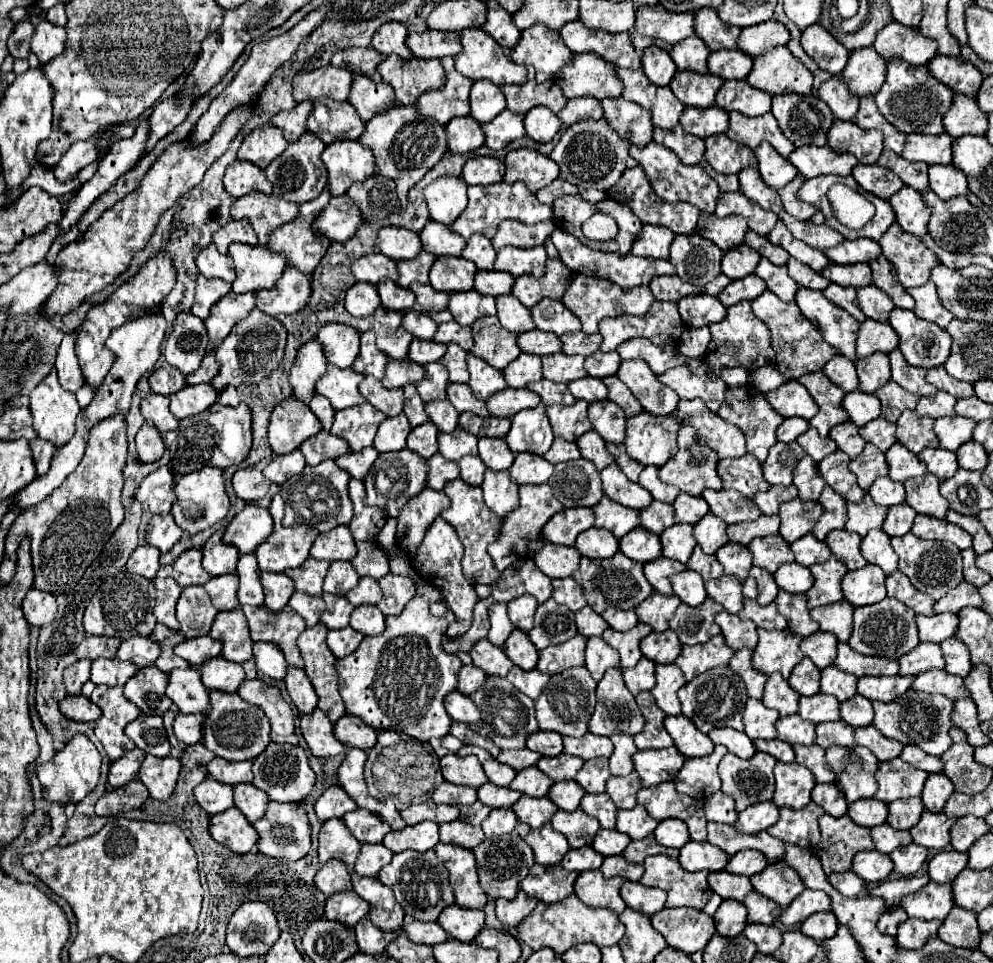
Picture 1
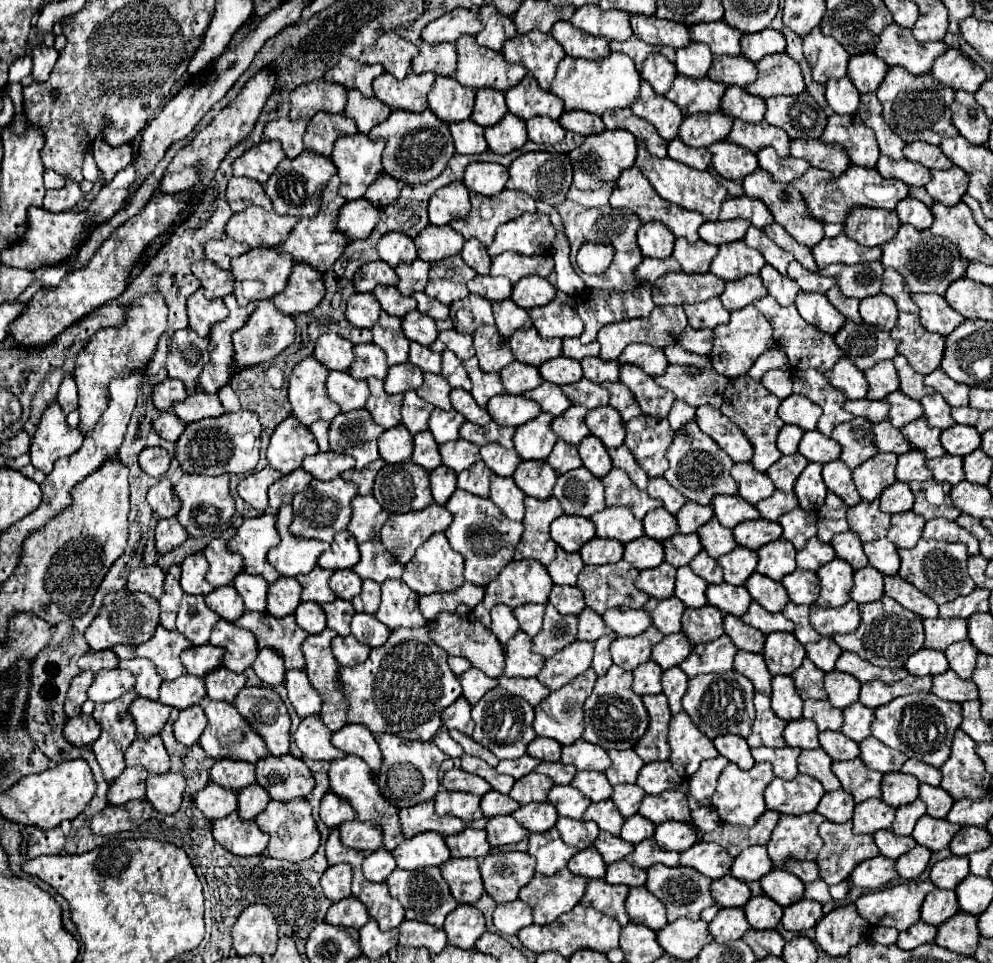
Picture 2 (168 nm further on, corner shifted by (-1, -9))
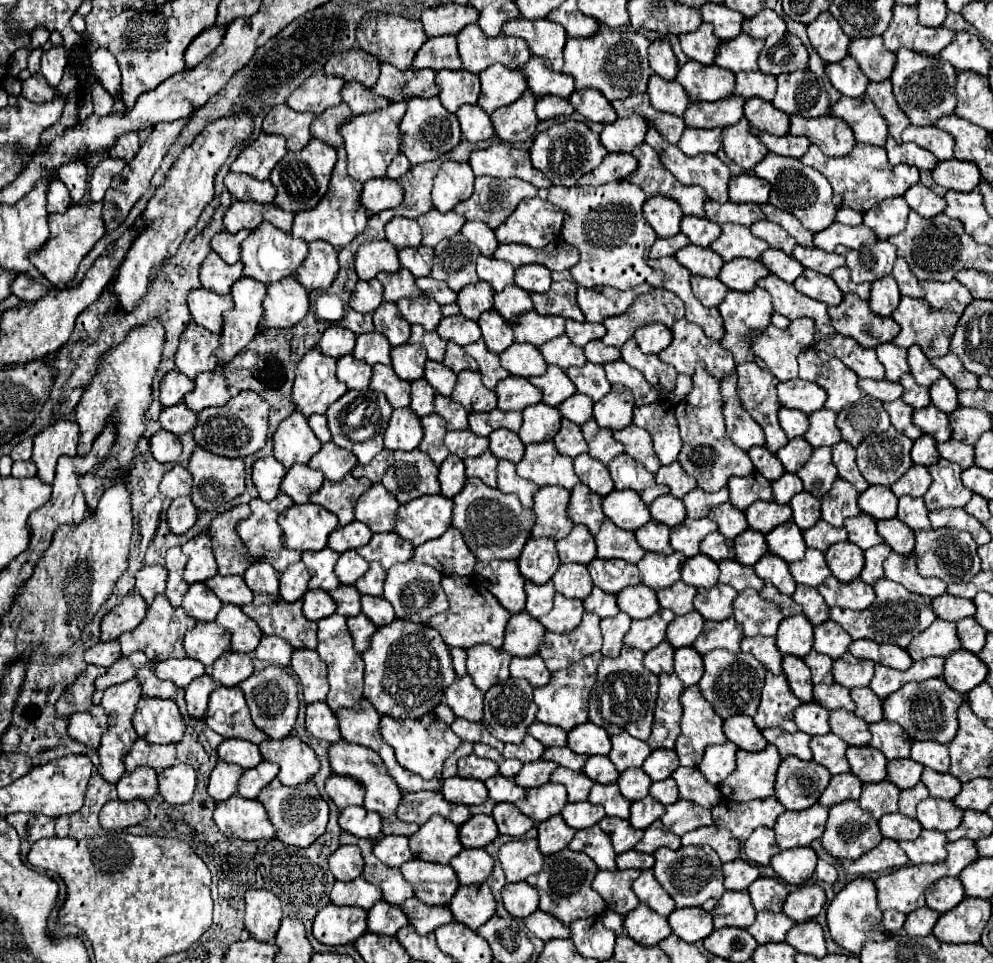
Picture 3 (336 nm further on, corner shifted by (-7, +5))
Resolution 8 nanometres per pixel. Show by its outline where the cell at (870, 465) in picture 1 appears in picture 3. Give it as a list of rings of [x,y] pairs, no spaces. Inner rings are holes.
[[[890,426],[886,432],[870,434],[868,438],[864,438],[864,442],[860,442],[860,446],[856,448],[856,466],[868,484],[892,486],[914,464],[910,458],[910,450],[912,450],[912,440],[902,432],[898,432],[894,426]]]

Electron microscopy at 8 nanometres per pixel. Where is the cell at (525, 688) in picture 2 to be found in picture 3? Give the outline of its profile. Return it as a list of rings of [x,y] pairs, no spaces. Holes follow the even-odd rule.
[[[538,654],[528,656],[528,658],[514,658],[510,664],[510,674],[512,674],[512,678],[528,680],[530,686],[534,686],[534,688],[546,686],[550,680],[550,672],[546,670],[546,666]]]

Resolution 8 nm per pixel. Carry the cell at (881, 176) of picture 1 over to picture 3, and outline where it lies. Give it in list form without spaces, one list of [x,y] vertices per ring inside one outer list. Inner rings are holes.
[[[810,144],[808,154],[804,154],[800,162],[816,168],[820,174],[828,178],[828,182],[834,188],[834,204],[838,208],[852,208],[862,214],[886,198],[902,196],[910,186],[914,186],[920,180],[920,172],[914,166],[904,166],[904,164],[890,166],[886,158],[886,150],[882,146],[856,144],[848,156],[830,158],[824,152],[820,152],[818,146]]]

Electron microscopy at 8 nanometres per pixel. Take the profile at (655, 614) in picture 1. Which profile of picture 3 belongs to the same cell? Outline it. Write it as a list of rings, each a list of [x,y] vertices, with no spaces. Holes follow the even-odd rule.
[[[678,580],[676,584],[664,588],[664,590],[658,590],[658,602],[662,608],[668,608],[672,610],[676,616],[682,616],[682,614],[690,614],[694,610],[692,606],[692,600],[694,600],[694,594],[696,594],[696,588],[694,586],[688,586],[686,582]]]

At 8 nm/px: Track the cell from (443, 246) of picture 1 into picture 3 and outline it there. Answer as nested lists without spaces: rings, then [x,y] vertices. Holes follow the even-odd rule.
[[[432,208],[430,212],[426,212],[424,216],[418,218],[418,224],[422,228],[422,244],[424,246],[436,246],[440,240],[450,238],[454,234],[460,232],[460,228],[464,226],[464,218],[460,218],[460,214],[456,214],[454,210],[442,214],[436,208]]]

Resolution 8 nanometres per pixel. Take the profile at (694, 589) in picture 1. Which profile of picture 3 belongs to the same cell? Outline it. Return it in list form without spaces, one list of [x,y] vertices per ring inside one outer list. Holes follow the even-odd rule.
[[[706,554],[688,558],[682,566],[682,580],[696,588],[710,588],[718,582],[718,564]]]

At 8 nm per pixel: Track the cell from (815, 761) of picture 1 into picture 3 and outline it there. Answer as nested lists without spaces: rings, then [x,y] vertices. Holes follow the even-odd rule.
[[[826,734],[826,736],[812,736],[810,748],[814,752],[814,760],[830,770],[830,774],[840,774],[840,772],[850,772],[848,760],[846,760],[846,748],[848,744],[836,736],[836,734]]]

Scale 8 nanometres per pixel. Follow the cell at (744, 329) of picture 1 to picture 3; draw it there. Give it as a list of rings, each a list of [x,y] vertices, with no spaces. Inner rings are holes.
[[[754,288],[750,292],[734,292],[730,290],[724,298],[724,302],[720,302],[718,306],[722,318],[724,318],[724,326],[726,326],[726,336],[724,340],[720,342],[726,350],[732,352],[734,356],[734,362],[736,364],[746,364],[746,362],[752,362],[754,354],[752,354],[752,348],[750,348],[750,336],[752,332],[756,330],[762,330],[770,324],[770,316],[772,316],[772,302],[770,302],[770,294],[762,288]]]

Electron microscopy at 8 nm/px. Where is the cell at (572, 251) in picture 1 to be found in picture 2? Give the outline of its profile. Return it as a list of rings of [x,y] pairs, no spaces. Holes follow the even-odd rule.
[[[644,258],[642,264],[636,268],[636,282],[638,284],[654,284],[660,276],[670,274],[670,272],[680,272],[680,264],[676,262],[676,258],[666,258],[666,260],[658,260],[658,258]]]

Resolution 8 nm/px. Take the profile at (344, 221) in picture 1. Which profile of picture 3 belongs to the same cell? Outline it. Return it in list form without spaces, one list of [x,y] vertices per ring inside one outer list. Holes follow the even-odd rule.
[[[376,178],[368,180],[362,190],[362,204],[372,212],[378,214],[388,208],[398,208],[404,198],[404,188],[398,180],[392,178]]]

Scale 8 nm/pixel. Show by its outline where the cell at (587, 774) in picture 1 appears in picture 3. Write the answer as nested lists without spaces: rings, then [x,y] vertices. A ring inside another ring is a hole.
[[[592,756],[588,758],[584,772],[590,780],[598,782],[598,784],[614,784],[620,776],[620,772],[616,770],[616,766],[610,762],[608,756]]]

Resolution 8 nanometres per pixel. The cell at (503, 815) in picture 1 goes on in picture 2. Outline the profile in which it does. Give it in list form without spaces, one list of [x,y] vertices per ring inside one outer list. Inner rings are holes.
[[[494,816],[486,824],[488,832],[488,842],[492,848],[496,846],[506,846],[506,844],[516,844],[524,836],[528,836],[528,830],[522,828],[512,816]]]

